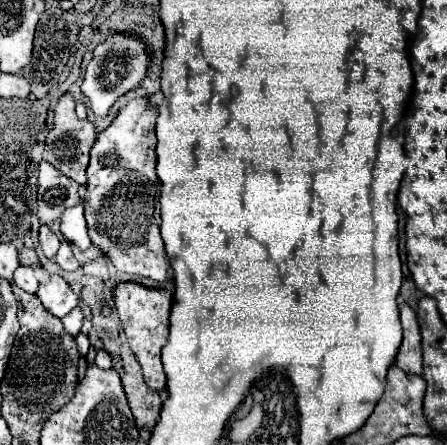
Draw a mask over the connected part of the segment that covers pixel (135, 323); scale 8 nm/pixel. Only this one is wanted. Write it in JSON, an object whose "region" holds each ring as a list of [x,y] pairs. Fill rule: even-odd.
{"region":[[[126,281],[126,283],[116,283],[116,287],[112,291],[112,301],[114,301],[118,317],[122,321],[126,341],[128,341],[130,349],[134,351],[136,361],[142,367],[146,385],[150,389],[164,391],[166,375],[164,375],[162,361],[160,361],[160,349],[168,341],[168,313],[170,313],[170,305],[172,305],[172,293],[166,289],[150,289],[140,283]]]}

